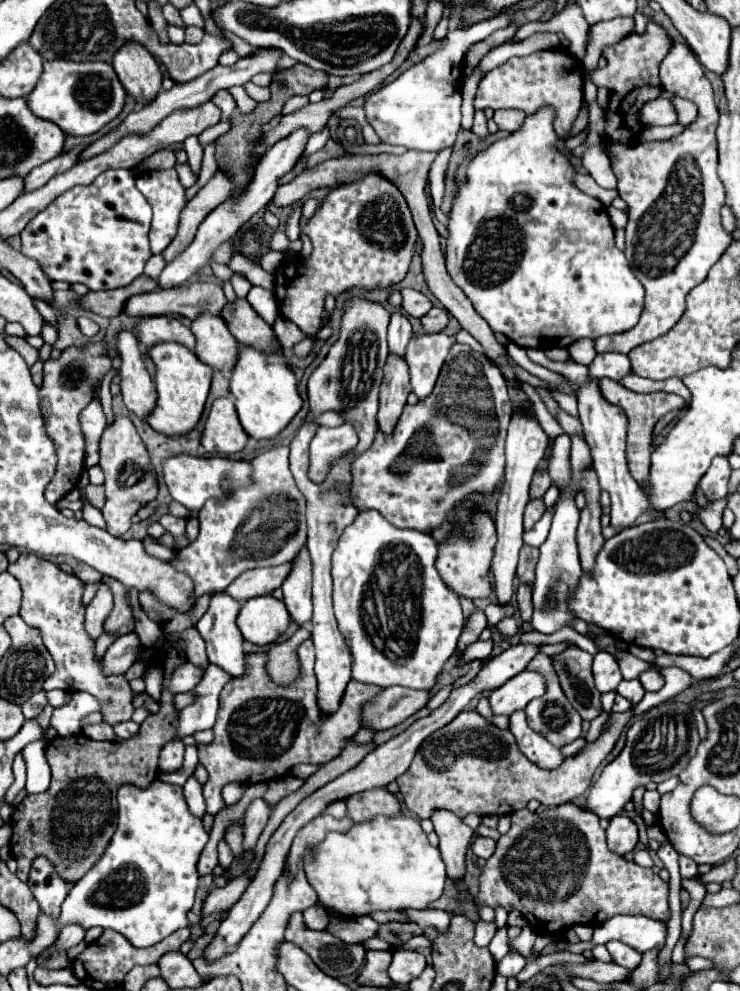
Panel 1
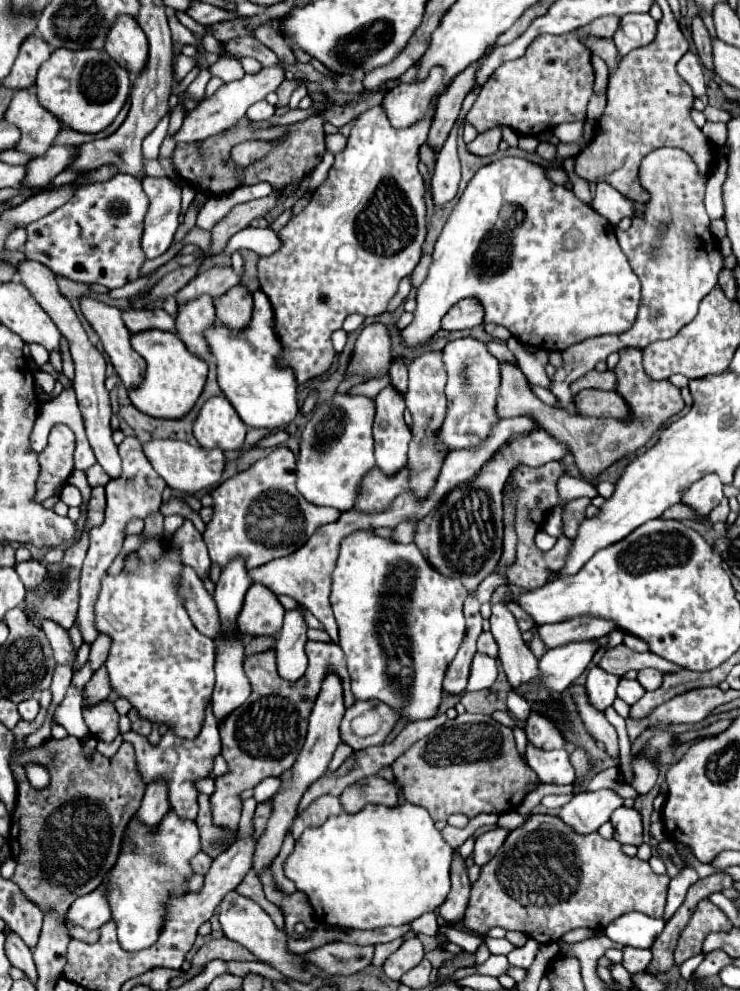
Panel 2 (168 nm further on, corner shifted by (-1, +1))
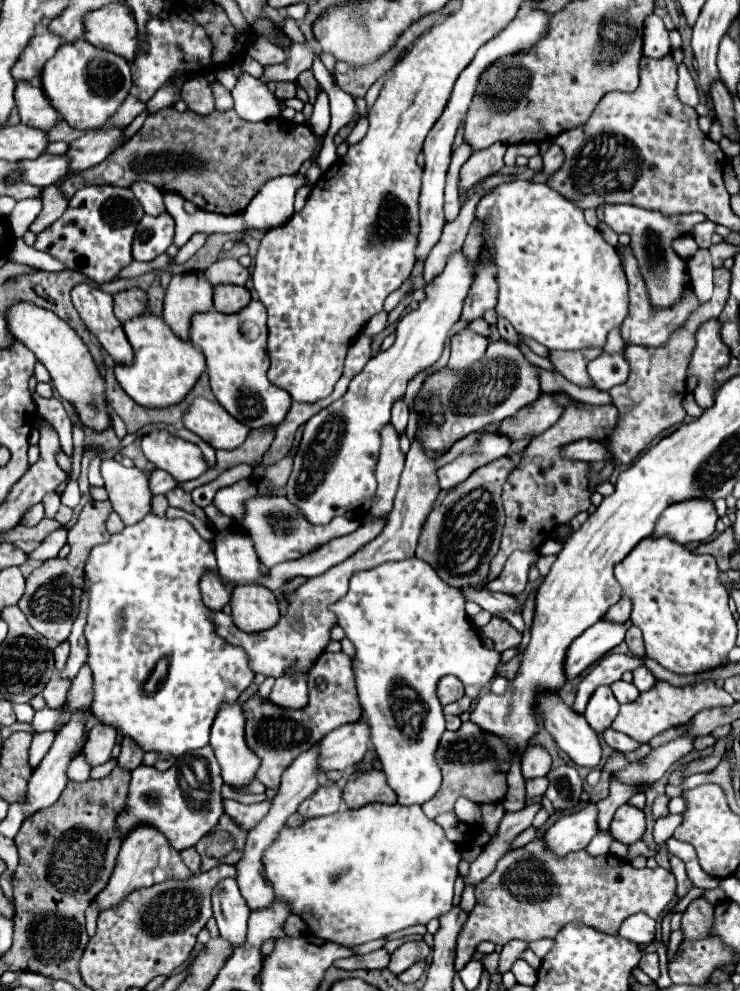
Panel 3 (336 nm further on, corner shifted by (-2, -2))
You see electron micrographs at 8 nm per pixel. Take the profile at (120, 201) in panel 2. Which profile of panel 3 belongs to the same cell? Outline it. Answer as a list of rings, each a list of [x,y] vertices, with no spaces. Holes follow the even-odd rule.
[[[87,186],[75,192],[63,216],[37,236],[35,248],[55,256],[67,268],[85,274],[97,284],[105,284],[131,264],[131,242],[143,214],[139,200],[129,188]]]

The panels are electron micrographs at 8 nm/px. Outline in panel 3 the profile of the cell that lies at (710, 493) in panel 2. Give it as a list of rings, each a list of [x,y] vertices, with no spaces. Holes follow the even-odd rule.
[[[685,500],[671,504],[655,524],[653,538],[667,536],[677,544],[705,542],[715,532],[717,514],[711,500]]]

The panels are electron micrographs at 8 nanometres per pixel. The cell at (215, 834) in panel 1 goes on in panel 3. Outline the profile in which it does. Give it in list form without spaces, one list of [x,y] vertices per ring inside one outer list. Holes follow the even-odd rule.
[[[187,848],[187,850],[183,850],[183,852],[181,852],[181,858],[183,858],[185,866],[187,866],[193,874],[195,874],[195,872],[199,872],[201,858],[199,858],[199,854],[197,854],[197,850],[195,850],[195,848]]]

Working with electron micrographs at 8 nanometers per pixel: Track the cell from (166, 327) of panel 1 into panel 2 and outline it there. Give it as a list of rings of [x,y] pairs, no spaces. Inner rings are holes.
[[[162,307],[154,309],[128,309],[122,313],[122,319],[130,333],[142,333],[150,329],[162,329],[176,333],[176,321]]]

